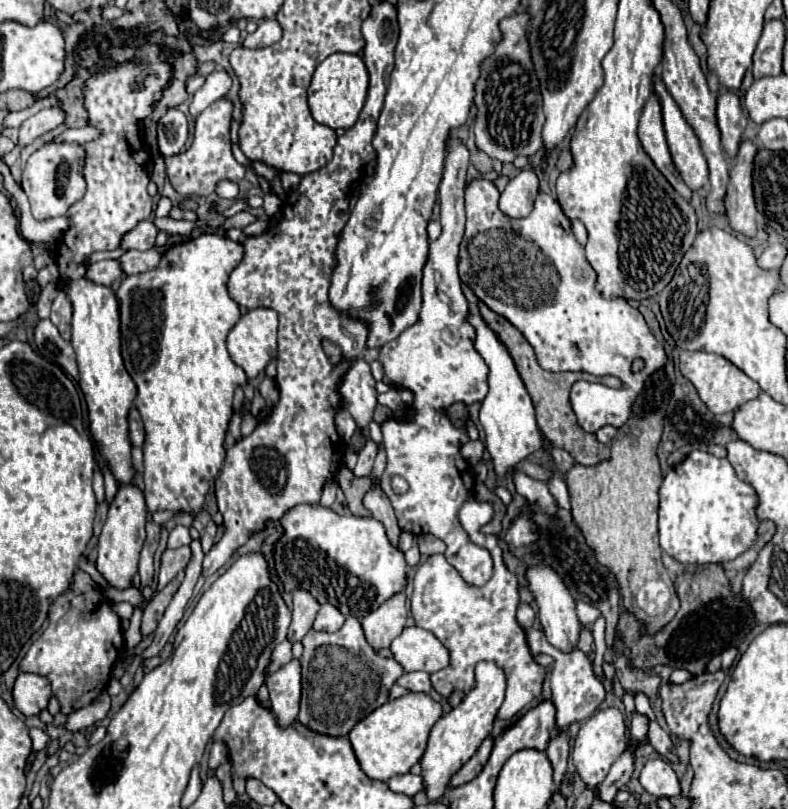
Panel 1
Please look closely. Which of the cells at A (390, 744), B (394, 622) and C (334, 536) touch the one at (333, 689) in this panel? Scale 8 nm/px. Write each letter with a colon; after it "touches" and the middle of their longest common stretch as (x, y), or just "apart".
A: touches (367, 715)
B: touches (365, 636)
C: touches (353, 616)

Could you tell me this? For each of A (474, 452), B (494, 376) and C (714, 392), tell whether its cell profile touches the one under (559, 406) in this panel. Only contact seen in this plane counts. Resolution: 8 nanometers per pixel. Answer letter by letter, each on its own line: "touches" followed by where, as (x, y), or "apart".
A: apart
B: touches (517, 372)
C: apart

